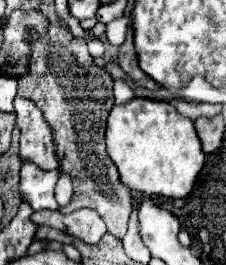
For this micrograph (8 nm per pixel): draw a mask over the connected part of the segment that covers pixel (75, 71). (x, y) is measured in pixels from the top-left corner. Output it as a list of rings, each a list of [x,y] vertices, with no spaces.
[[[51,22],[47,36],[27,32],[27,40],[31,40],[31,60],[27,72],[17,78],[17,94],[33,100],[43,112],[53,130],[61,174],[69,174],[73,180],[73,198],[59,212],[93,208],[107,224],[107,230],[121,240],[127,232],[135,198],[121,184],[117,166],[105,150],[105,126],[113,108],[113,78],[93,62],[87,52],[87,42],[71,36],[61,22]]]

